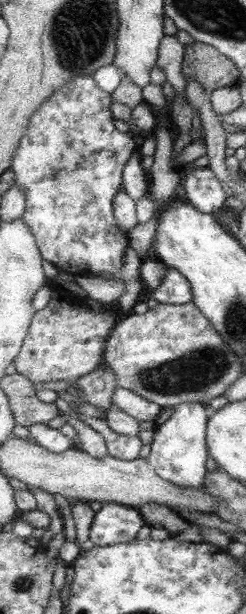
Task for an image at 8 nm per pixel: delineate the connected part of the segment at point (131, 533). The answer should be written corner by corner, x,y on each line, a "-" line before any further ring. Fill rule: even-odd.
104,503
94,514
88,538
97,547
130,542
144,526
144,520
140,516
132,507

